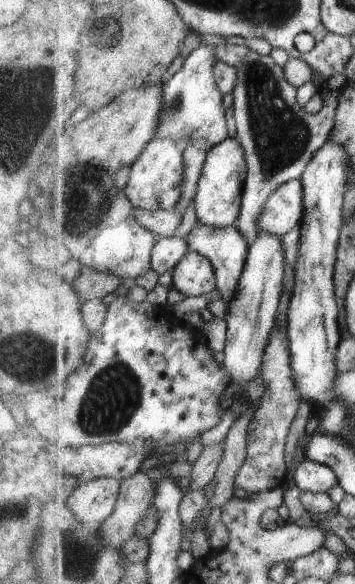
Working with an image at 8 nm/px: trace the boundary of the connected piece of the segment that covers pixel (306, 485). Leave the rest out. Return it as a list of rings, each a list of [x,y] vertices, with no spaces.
[[[304,459],[294,471],[294,481],[302,492],[326,492],[338,484],[338,477],[331,466]]]

